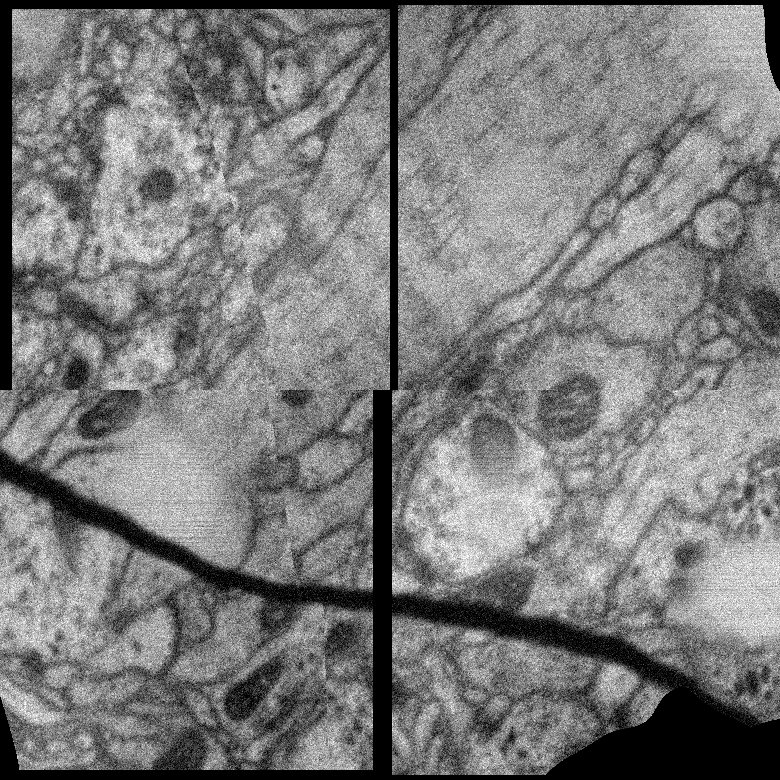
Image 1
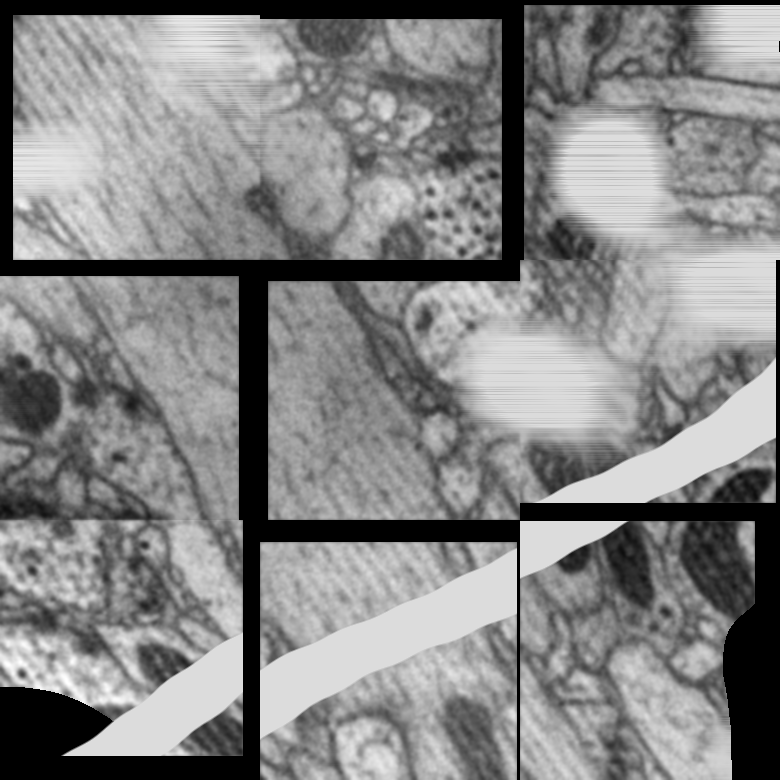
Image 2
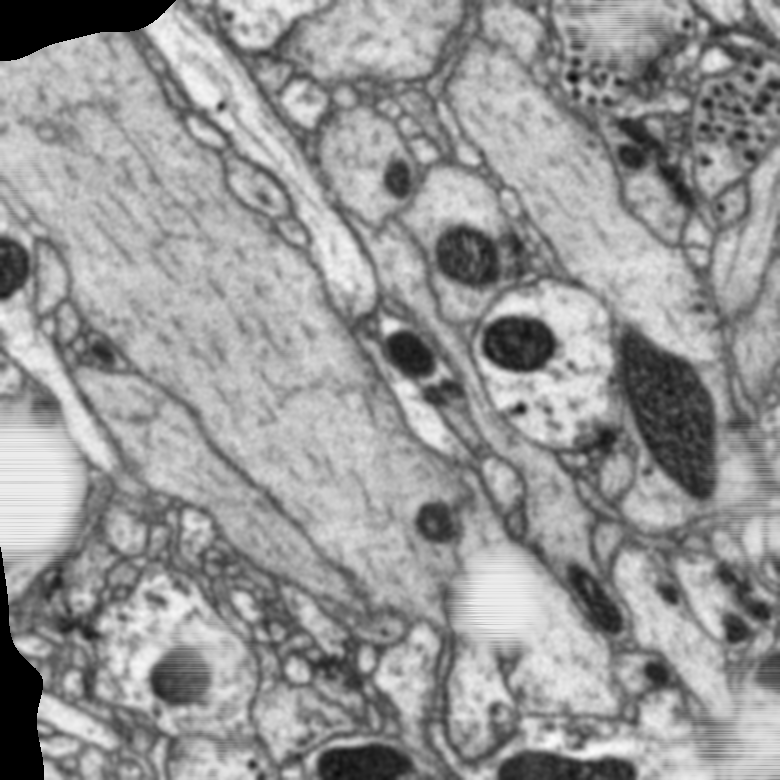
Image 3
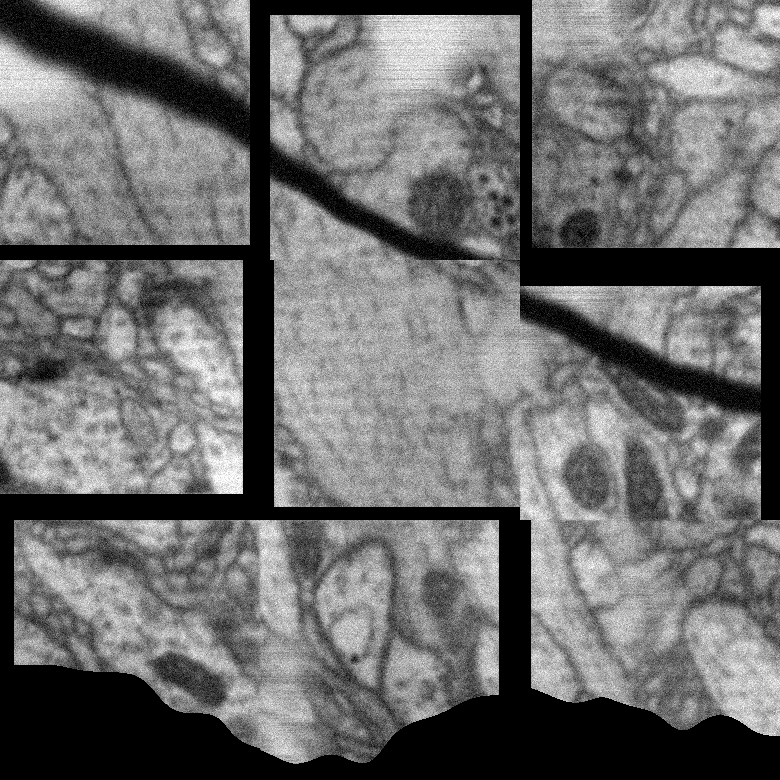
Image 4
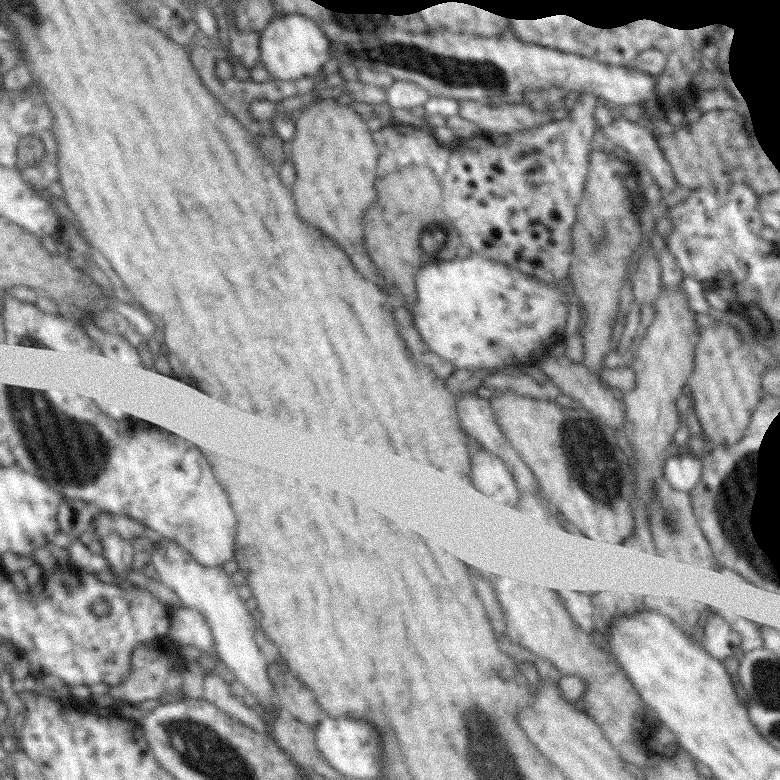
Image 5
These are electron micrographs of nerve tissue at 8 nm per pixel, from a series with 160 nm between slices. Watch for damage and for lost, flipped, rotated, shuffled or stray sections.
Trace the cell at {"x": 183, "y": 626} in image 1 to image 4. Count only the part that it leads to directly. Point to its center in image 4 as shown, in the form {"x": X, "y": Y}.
{"x": 622, "y": 539}

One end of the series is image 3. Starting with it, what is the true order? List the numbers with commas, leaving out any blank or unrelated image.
3, 1, 4, 2, 5

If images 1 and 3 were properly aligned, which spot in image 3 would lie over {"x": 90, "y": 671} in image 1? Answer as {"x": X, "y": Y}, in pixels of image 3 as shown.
{"x": 691, "y": 771}

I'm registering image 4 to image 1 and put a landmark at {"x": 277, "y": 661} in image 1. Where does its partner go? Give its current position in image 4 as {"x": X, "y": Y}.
{"x": 636, "y": 509}

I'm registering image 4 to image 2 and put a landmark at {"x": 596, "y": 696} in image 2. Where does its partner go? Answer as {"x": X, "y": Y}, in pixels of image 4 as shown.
{"x": 629, "y": 585}

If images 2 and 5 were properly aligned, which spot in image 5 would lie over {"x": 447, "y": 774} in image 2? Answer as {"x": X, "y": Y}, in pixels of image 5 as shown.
{"x": 447, "y": 757}

